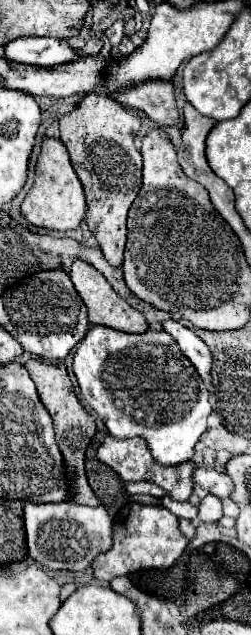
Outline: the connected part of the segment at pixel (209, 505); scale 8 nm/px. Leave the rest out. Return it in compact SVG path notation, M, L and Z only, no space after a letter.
M207 495L199 505L197 523L217 523L221 517L223 517L221 499L217 499L215 495Z

